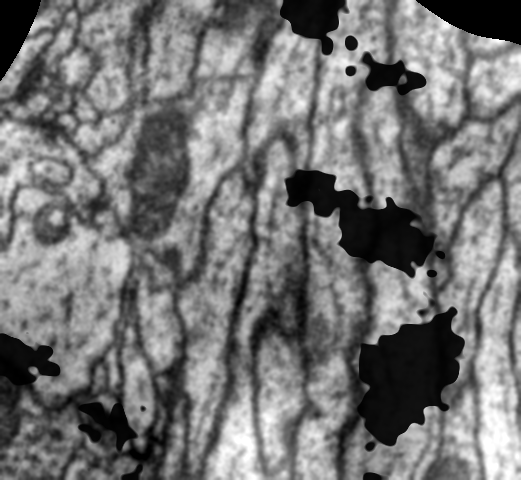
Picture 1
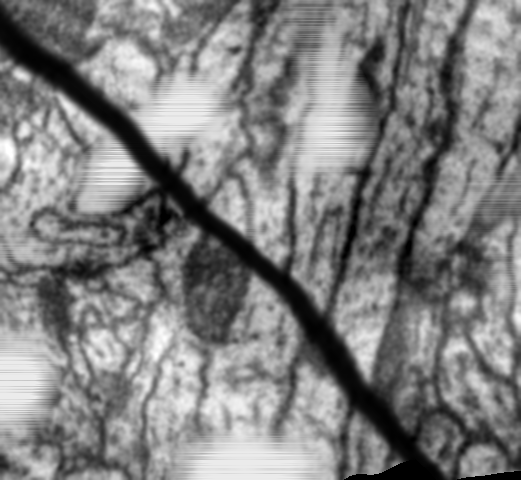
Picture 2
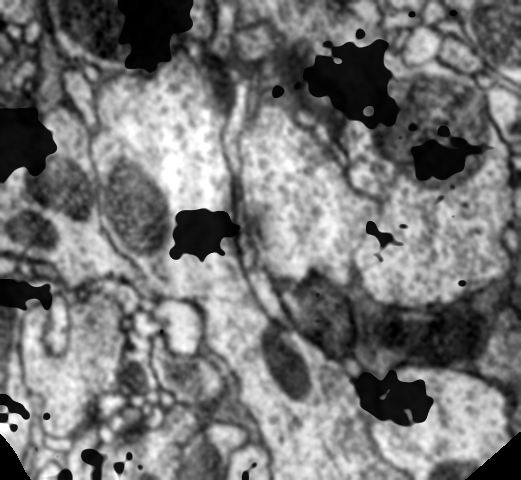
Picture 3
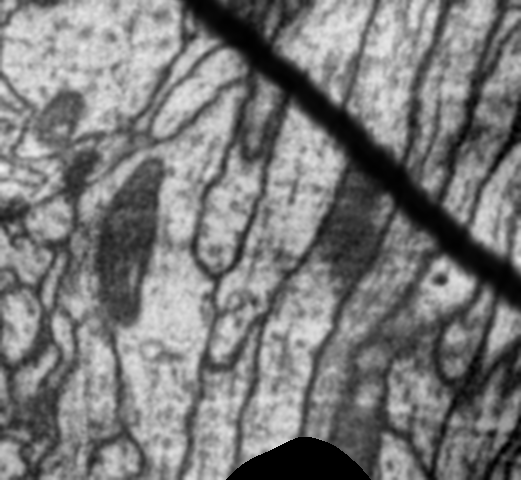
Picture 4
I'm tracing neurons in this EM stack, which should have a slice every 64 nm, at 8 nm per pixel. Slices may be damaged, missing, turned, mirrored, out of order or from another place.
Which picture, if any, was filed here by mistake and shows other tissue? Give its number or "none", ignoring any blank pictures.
3

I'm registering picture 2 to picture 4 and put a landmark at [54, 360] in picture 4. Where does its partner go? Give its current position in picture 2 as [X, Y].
[142, 387]

